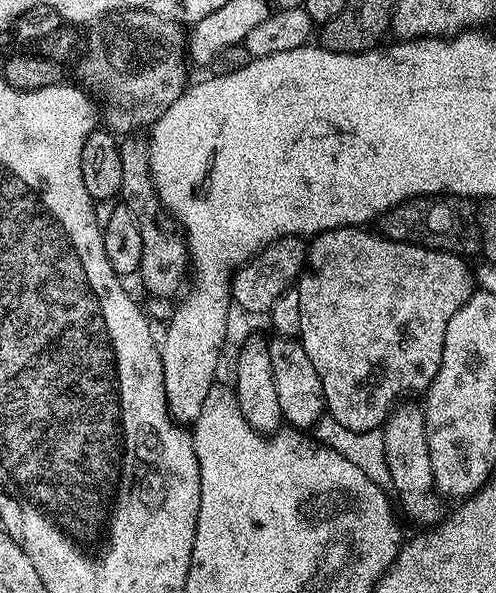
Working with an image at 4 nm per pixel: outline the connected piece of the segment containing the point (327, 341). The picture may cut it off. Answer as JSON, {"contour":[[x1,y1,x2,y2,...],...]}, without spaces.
{"contour":[[347,225,341,229,331,229,315,234,306,249,304,271,295,286,298,291,298,304,302,310,302,327,298,338,300,346,310,355,310,363,314,363,314,371,318,371,318,379,322,379,324,407,327,416,338,419,342,427,350,427,350,431,370,431,379,429,387,421,389,413,396,408,398,399,403,393,423,394,434,383,434,375,438,375,438,367,442,367,442,355,446,343,446,327,450,327,450,319,472,298,474,292,474,273,469,262,457,253,443,253,437,249,427,249,421,245,411,245,405,241,395,241,381,235,368,227]]}

